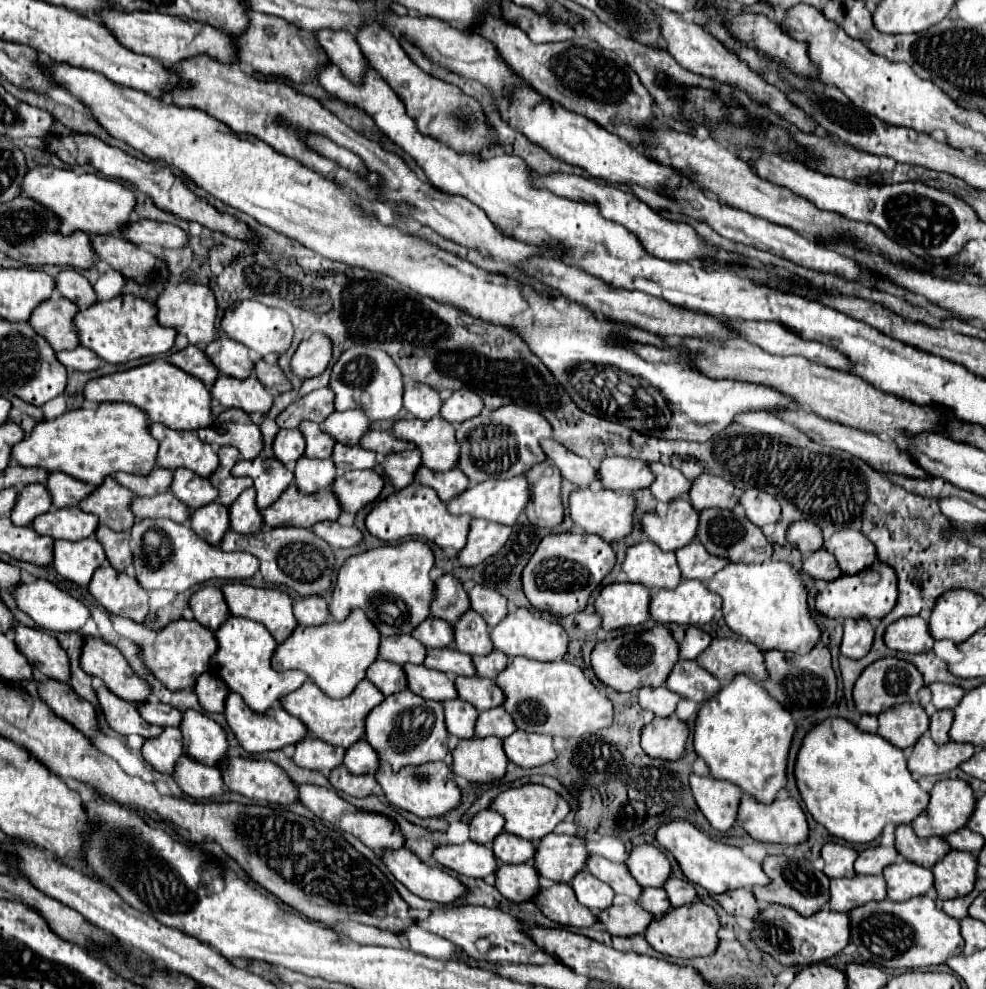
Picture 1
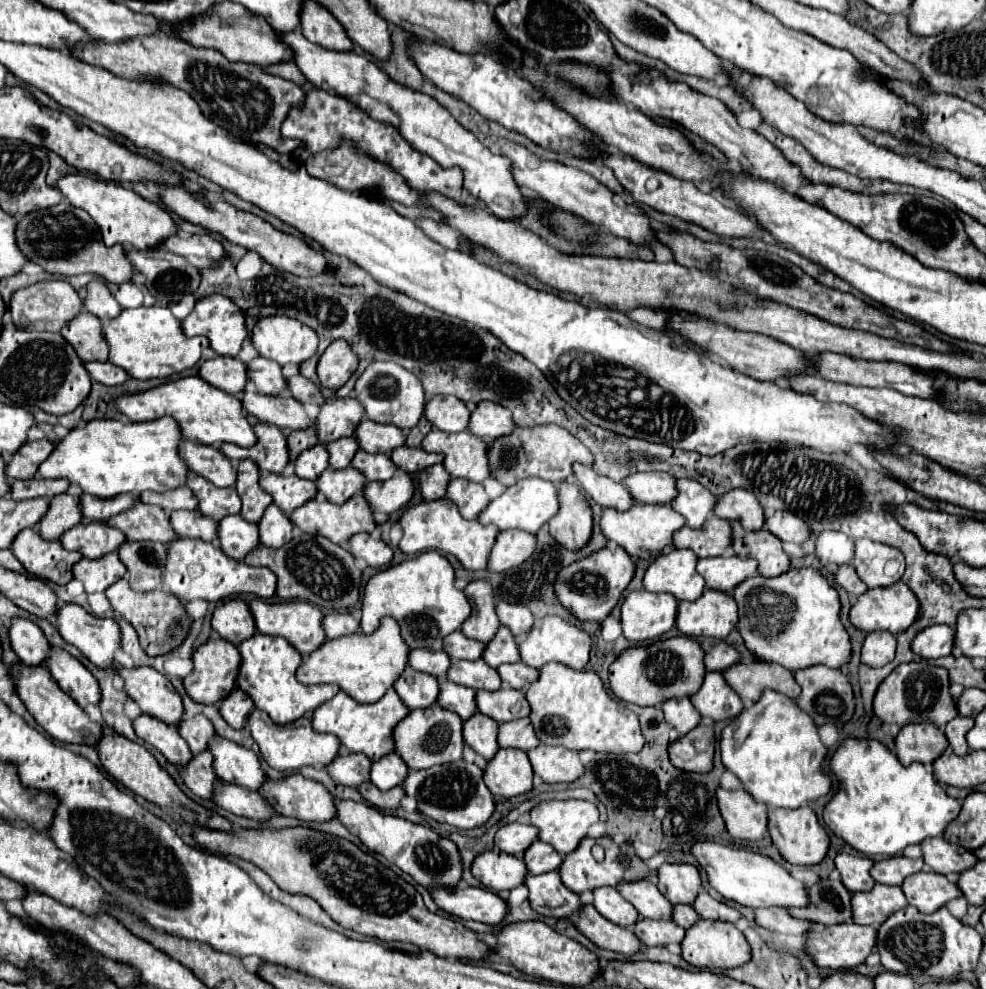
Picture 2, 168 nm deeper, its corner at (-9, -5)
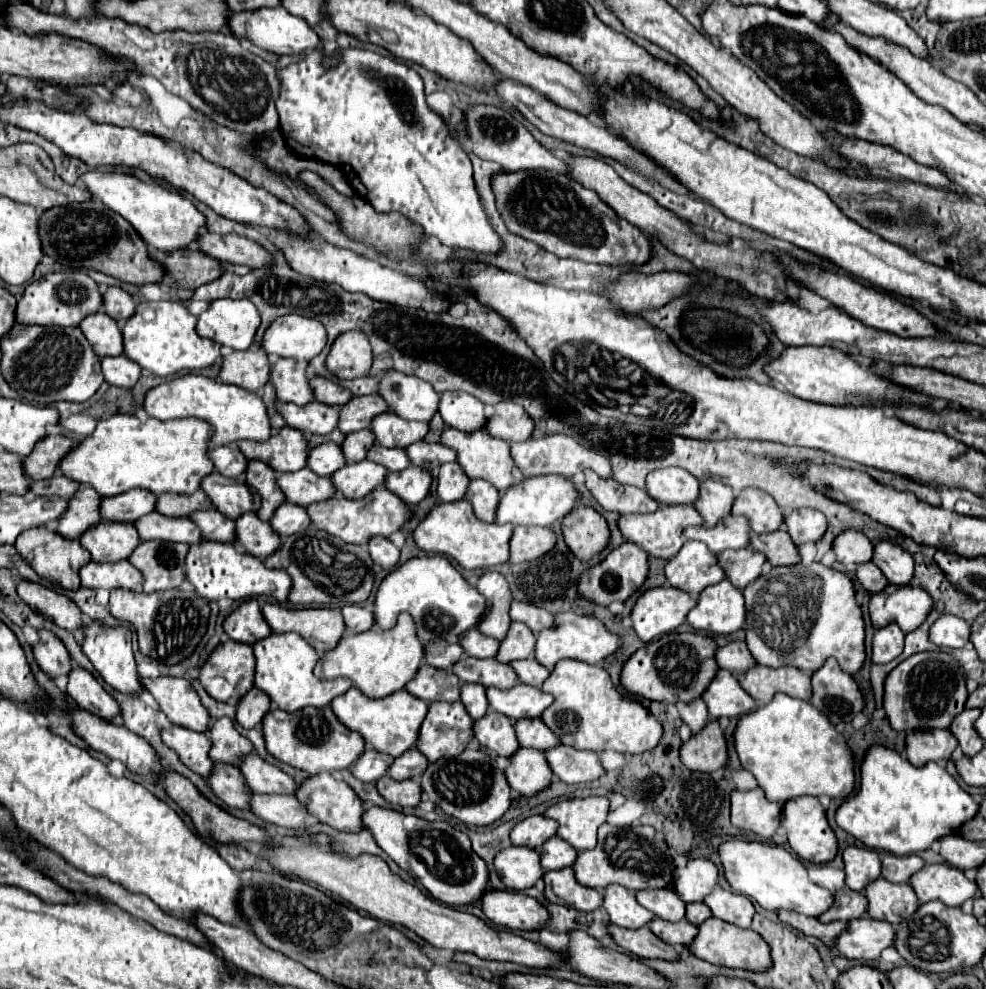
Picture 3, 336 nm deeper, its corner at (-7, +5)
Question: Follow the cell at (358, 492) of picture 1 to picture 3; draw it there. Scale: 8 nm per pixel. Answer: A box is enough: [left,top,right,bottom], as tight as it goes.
[386,466,432,506]

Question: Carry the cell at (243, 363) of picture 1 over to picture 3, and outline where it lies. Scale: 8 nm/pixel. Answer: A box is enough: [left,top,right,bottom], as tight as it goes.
[272,358,316,406]

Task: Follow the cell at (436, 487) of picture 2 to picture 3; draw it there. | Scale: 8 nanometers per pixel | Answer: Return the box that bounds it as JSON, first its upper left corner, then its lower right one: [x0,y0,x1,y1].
[438,464,470,502]

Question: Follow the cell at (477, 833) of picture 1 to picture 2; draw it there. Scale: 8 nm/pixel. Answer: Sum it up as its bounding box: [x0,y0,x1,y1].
[494,822,536,856]

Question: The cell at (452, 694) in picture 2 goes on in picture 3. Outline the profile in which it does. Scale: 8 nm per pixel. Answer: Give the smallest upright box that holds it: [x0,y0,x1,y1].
[462,686,488,720]

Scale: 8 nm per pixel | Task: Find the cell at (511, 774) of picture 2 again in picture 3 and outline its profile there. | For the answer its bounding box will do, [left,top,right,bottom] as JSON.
[506,748,552,796]

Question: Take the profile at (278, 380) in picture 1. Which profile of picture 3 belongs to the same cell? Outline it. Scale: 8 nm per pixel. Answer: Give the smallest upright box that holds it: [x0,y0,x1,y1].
[310,376,354,406]

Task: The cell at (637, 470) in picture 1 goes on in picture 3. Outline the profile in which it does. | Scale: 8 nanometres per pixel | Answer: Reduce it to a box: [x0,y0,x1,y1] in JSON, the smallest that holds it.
[646,468,700,504]

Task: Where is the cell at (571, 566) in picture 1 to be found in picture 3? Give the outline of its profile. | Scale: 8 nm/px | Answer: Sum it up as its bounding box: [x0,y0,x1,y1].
[580,542,648,606]

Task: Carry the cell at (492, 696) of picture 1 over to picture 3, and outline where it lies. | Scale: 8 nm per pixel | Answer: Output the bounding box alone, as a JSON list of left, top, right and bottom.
[486,684,554,720]

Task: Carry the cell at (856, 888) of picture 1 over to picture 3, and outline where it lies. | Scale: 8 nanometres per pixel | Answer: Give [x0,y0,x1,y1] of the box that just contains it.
[866,878,920,924]

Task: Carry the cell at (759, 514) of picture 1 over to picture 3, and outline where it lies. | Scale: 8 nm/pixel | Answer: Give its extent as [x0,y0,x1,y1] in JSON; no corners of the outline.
[786,510,826,546]

